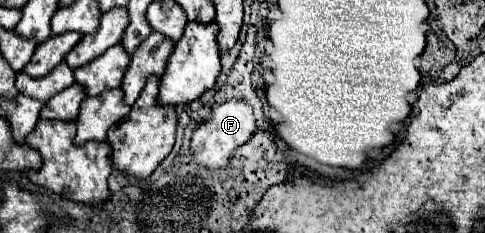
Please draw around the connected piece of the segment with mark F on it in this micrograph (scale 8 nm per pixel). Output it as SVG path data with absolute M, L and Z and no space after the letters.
M232 98L224 104L214 104L212 106L212 114L208 120L204 120L192 136L192 154L196 158L196 162L204 168L226 168L228 158L234 154L236 148L240 148L246 140L250 140L254 136L254 130L258 130L256 126L256 118L254 118L254 108L240 98Z

